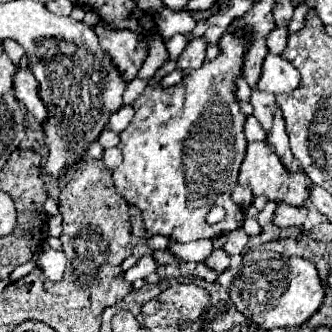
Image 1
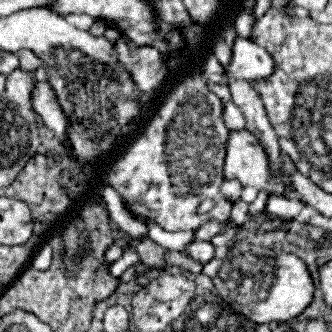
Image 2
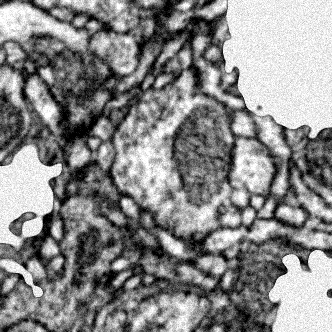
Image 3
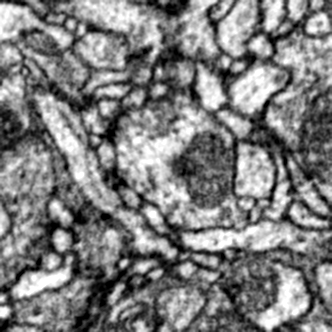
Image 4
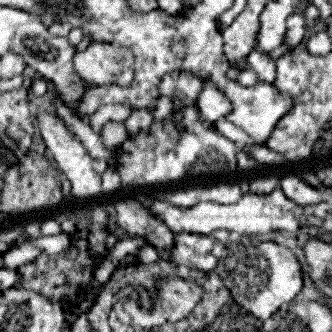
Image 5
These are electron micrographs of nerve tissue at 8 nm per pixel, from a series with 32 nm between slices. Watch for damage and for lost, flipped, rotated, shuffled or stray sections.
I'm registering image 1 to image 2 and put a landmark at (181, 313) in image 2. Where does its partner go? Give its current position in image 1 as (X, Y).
(195, 322)

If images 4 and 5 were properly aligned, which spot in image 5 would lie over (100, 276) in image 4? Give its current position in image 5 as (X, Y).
(93, 250)

